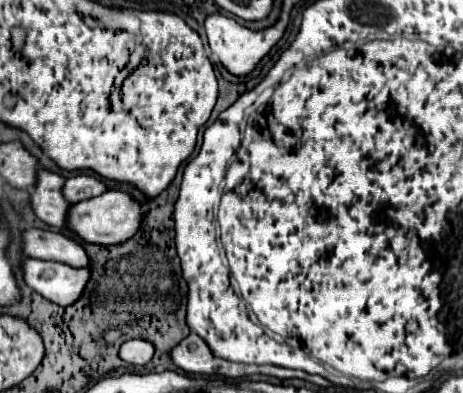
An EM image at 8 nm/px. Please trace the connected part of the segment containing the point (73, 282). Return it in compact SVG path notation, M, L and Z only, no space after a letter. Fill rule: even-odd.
M34 260L24 262L24 278L30 288L34 288L44 298L58 306L72 306L86 288L90 280L88 268L72 268L58 262Z

